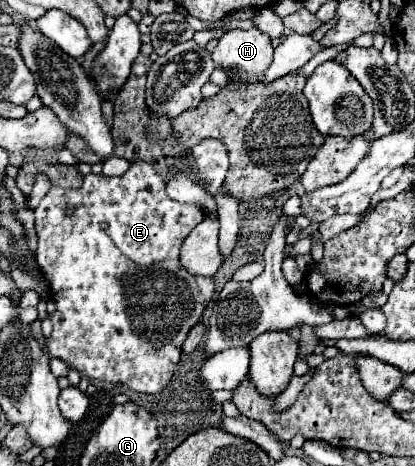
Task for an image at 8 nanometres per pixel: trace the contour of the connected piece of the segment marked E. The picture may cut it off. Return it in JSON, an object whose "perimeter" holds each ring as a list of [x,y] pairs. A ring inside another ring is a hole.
{"perimeter":[[[136,161],[136,163],[132,163],[132,167],[122,177],[106,177],[106,175],[94,175],[94,173],[86,175],[80,191],[64,191],[62,187],[52,187],[44,195],[40,205],[34,209],[36,233],[38,233],[36,261],[38,261],[40,269],[42,269],[42,273],[46,275],[46,279],[50,281],[52,299],[54,299],[56,309],[58,309],[58,311],[54,311],[50,315],[54,331],[46,339],[46,347],[48,347],[50,357],[58,357],[58,359],[66,361],[72,369],[76,369],[80,375],[88,377],[90,381],[100,379],[100,381],[128,385],[132,391],[140,391],[140,393],[160,393],[168,385],[168,381],[172,379],[172,373],[174,373],[174,369],[176,369],[176,365],[180,361],[182,345],[184,345],[184,339],[186,339],[188,331],[200,321],[206,305],[210,303],[210,299],[214,295],[216,285],[214,285],[212,277],[192,275],[186,269],[182,269],[182,265],[180,265],[180,245],[184,243],[188,233],[204,219],[204,209],[200,205],[184,205],[184,203],[172,201],[166,195],[166,183],[168,183],[168,179],[160,177],[148,163]],[[68,203],[74,207],[72,215],[64,215]],[[136,273],[138,273],[138,281],[124,281],[126,277],[132,277]]]}

